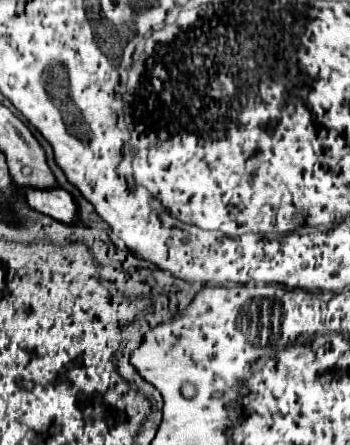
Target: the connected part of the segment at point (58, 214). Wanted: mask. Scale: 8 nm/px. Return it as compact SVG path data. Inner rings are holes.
M23 189L25 201L39 213L45 213L53 217L55 221L61 221L65 225L77 225L79 223L79 205L75 203L73 195L65 189Z

